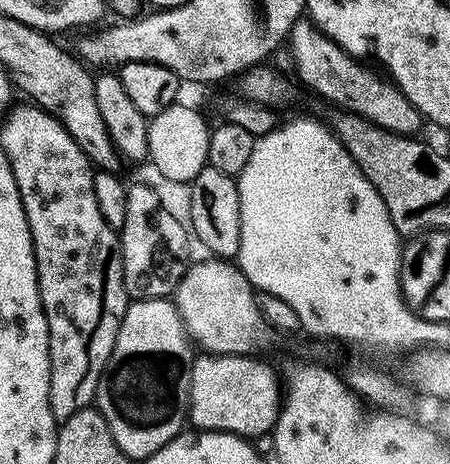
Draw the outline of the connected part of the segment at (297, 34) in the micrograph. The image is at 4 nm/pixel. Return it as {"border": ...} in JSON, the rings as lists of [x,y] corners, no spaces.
{"border":[[[301,18],[296,21],[294,27],[288,31],[287,48],[289,54],[292,55],[292,64],[296,67],[296,72],[300,75],[301,82],[306,87],[313,88],[322,99],[336,104],[332,106],[335,106],[337,109],[358,114],[362,118],[374,122],[374,126],[382,126],[382,130],[390,130],[399,136],[415,137],[419,133],[416,131],[422,126],[425,127],[426,121],[424,116],[400,93],[399,88],[392,83],[391,79],[385,78],[379,71],[376,71],[377,73],[371,72],[364,65],[364,62],[350,55],[346,50],[339,48],[325,32],[319,32],[311,20]]]}

